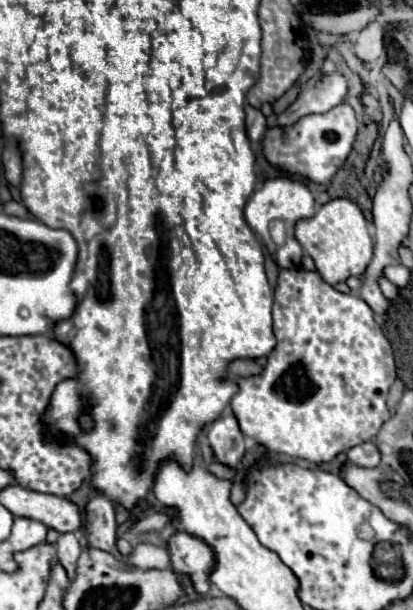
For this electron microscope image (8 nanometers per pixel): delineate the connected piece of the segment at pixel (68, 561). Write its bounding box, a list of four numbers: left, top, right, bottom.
[56,532,82,576]

